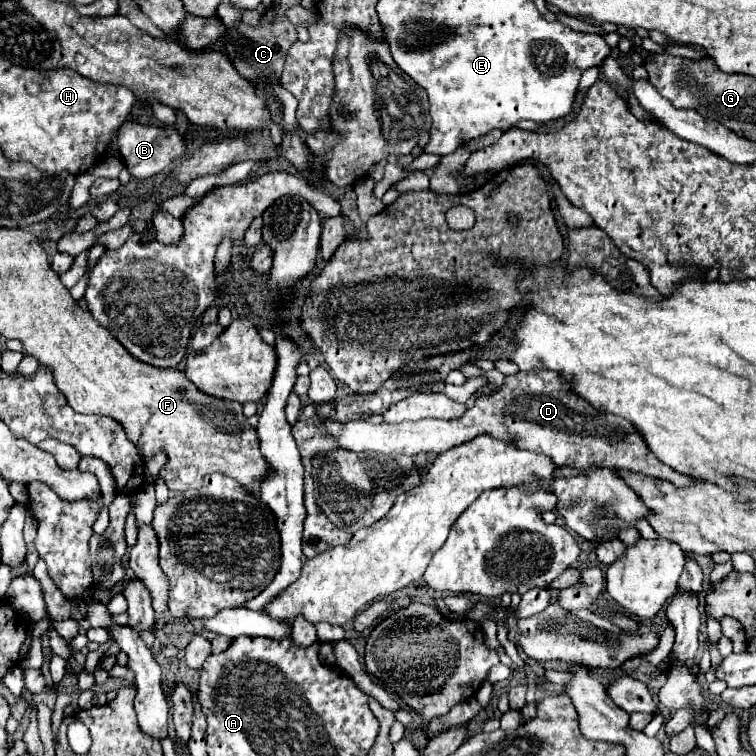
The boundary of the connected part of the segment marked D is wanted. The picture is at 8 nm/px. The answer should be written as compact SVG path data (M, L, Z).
M530 370L506 376L500 388L490 394L476 396L472 408L454 420L418 420L400 424L368 424L362 420L340 422L336 418L324 418L316 422L316 430L338 442L338 448L348 452L376 452L376 454L440 454L468 442L480 434L492 434L504 442L516 444L522 450L550 456L554 464L574 466L586 470L590 466L624 468L630 472L642 472L652 478L670 480L676 486L690 484L694 478L684 476L666 464L660 464L648 446L636 436L632 424L618 416L598 414L586 400L570 392L568 384L552 370Z

